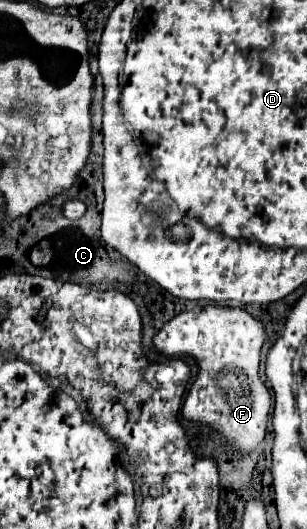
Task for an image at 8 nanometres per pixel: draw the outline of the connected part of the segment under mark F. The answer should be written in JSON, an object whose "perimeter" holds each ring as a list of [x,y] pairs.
{"perimeter":[[[194,307],[190,311],[184,311],[170,319],[152,339],[154,349],[158,349],[164,355],[190,355],[196,359],[198,365],[198,379],[192,383],[182,415],[186,421],[198,423],[202,427],[208,427],[210,431],[216,431],[228,445],[232,445],[240,453],[252,453],[266,437],[268,427],[268,413],[272,407],[272,393],[266,387],[266,383],[260,379],[260,351],[266,341],[266,329],[260,321],[256,321],[250,313],[242,309],[232,307]]]}

